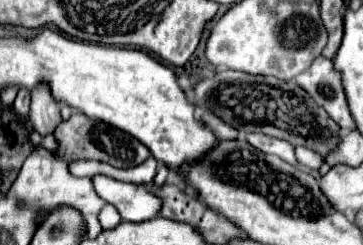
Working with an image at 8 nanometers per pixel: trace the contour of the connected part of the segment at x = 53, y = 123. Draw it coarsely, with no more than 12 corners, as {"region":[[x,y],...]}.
{"region":[[44,84],[32,92],[30,120],[42,136],[62,122]]}

